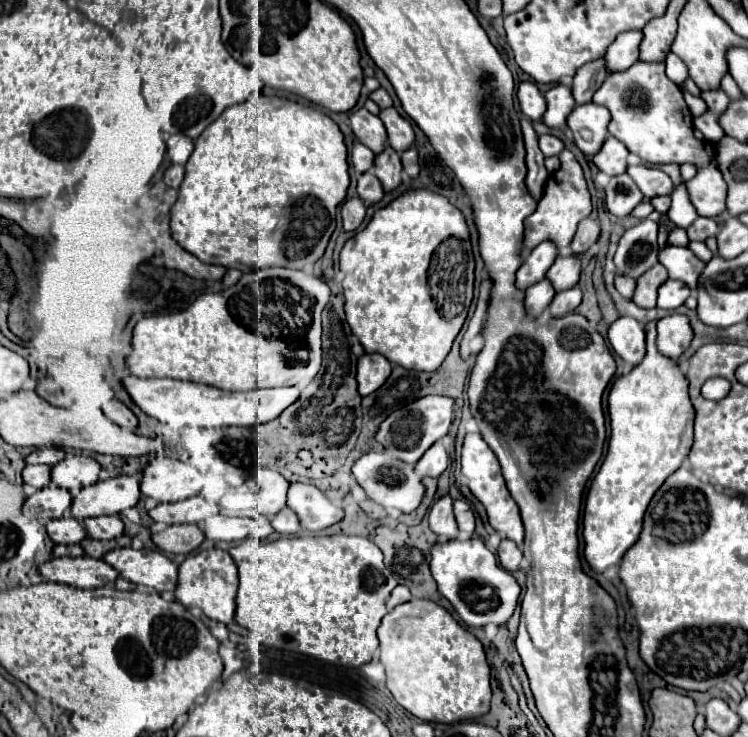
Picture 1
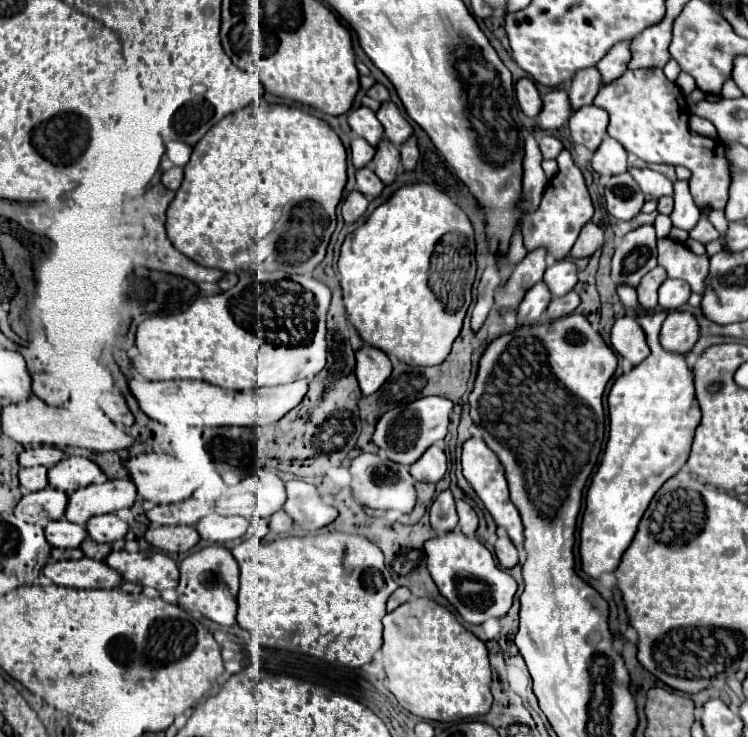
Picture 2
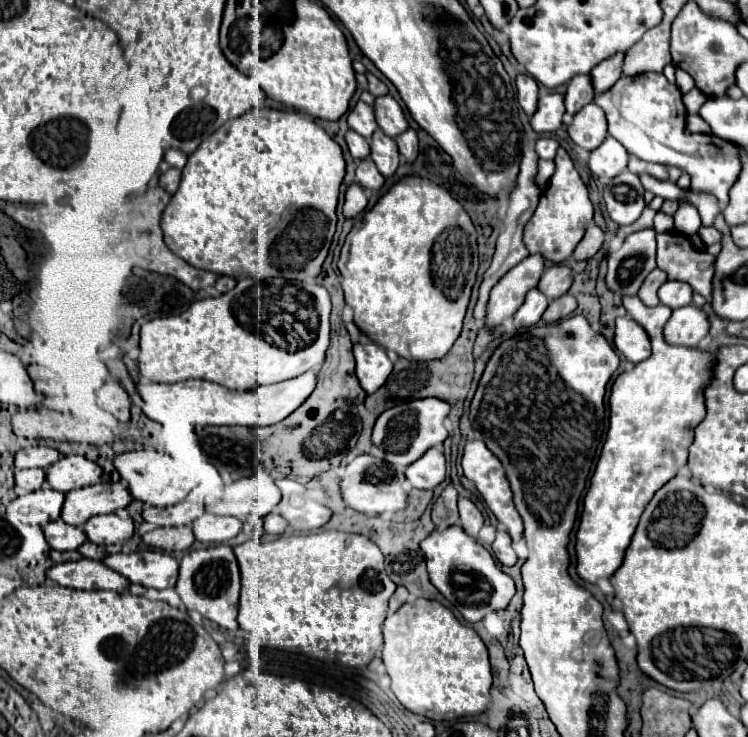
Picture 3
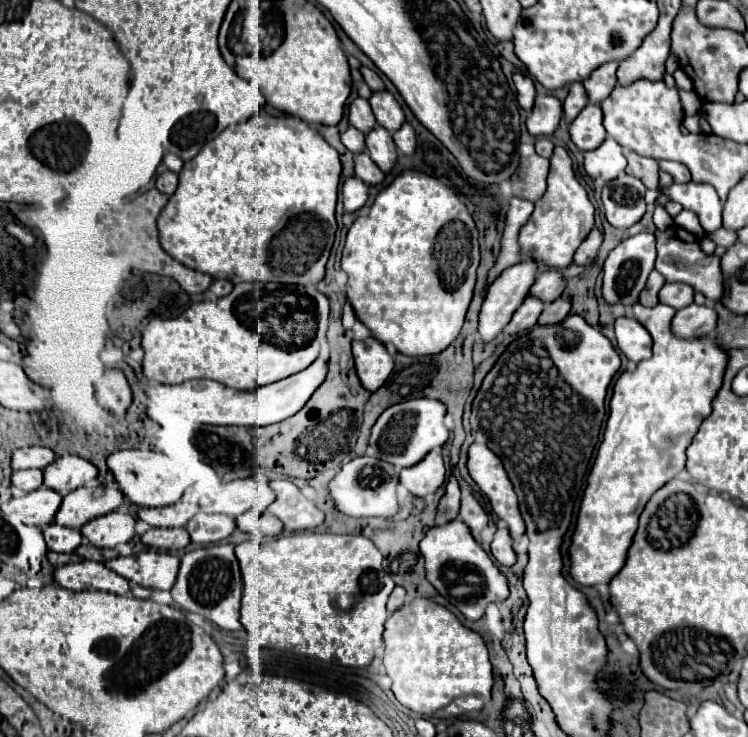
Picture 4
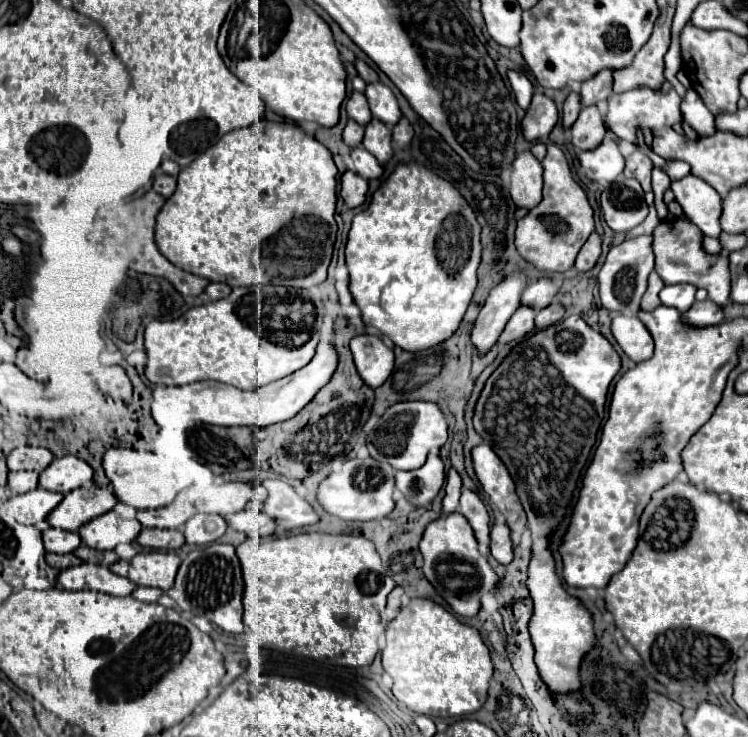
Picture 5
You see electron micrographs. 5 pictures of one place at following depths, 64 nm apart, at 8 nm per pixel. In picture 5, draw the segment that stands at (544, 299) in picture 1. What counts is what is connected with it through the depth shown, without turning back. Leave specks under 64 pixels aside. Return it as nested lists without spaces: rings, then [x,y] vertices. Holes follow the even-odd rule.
[[[520,306],[514,316],[508,320],[504,332],[500,334],[498,342],[506,344],[510,340],[518,340],[522,338],[524,334],[528,334],[530,330],[534,330],[534,318],[536,318],[536,310],[530,308],[530,306]]]

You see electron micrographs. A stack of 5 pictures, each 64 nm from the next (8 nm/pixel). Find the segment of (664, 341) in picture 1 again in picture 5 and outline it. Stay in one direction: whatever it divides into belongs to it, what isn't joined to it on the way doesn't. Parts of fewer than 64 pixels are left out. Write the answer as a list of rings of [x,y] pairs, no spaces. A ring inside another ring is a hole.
[[[704,300],[704,302],[694,302],[692,308],[682,314],[682,322],[688,322],[692,324],[694,328],[702,328],[702,326],[716,326],[722,322],[722,310],[710,302],[710,300]]]

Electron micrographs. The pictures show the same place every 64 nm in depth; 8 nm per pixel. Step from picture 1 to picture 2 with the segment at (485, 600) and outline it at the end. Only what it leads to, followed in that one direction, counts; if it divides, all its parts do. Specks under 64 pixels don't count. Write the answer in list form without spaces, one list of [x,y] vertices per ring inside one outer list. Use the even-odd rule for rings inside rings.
[[[454,530],[428,540],[424,550],[428,556],[430,576],[436,582],[440,594],[468,624],[484,624],[490,618],[506,616],[518,584],[508,572],[500,570],[492,552],[478,538],[468,538],[460,530]]]

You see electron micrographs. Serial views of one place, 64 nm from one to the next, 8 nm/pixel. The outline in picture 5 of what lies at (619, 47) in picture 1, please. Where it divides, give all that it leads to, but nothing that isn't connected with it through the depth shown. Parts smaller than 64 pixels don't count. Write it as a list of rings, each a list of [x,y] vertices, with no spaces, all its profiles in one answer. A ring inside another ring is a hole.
[[[604,68],[602,72],[598,72],[598,76],[592,76],[590,80],[582,82],[580,98],[584,106],[600,104],[612,96],[612,72],[612,68]]]

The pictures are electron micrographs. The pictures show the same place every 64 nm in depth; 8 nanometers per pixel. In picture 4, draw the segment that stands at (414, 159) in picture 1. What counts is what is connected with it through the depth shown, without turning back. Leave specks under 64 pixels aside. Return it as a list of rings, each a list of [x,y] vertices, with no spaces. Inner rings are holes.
[[[404,122],[404,126],[392,134],[394,142],[396,142],[396,148],[400,155],[412,156],[414,150],[416,150],[416,134],[414,134],[414,128]]]

